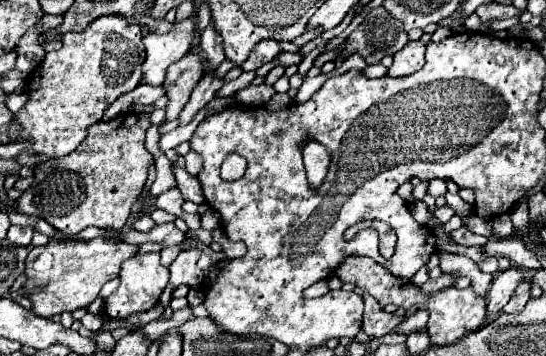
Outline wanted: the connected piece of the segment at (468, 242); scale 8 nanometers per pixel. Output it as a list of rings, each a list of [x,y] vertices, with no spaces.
[[[460,226],[458,230],[454,230],[454,232],[452,232],[452,238],[454,238],[454,242],[460,244],[460,246],[482,246],[482,244],[488,242],[484,236],[478,236],[478,234],[470,232],[466,226]]]

